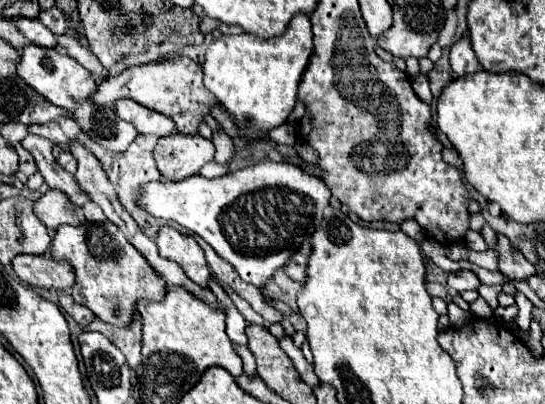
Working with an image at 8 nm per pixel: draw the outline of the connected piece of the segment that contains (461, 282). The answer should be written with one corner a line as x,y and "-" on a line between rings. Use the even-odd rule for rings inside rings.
460,270
460,272
452,272
448,276
448,286
456,292
464,292
464,290
476,290
480,286
478,276
472,270

